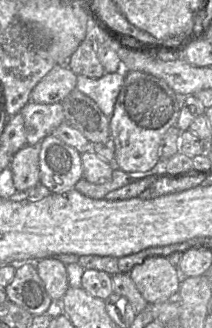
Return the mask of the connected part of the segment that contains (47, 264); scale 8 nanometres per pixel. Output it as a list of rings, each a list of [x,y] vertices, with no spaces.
[[[56,257],[35,261],[36,271],[54,302],[60,302],[69,288],[66,266]]]

